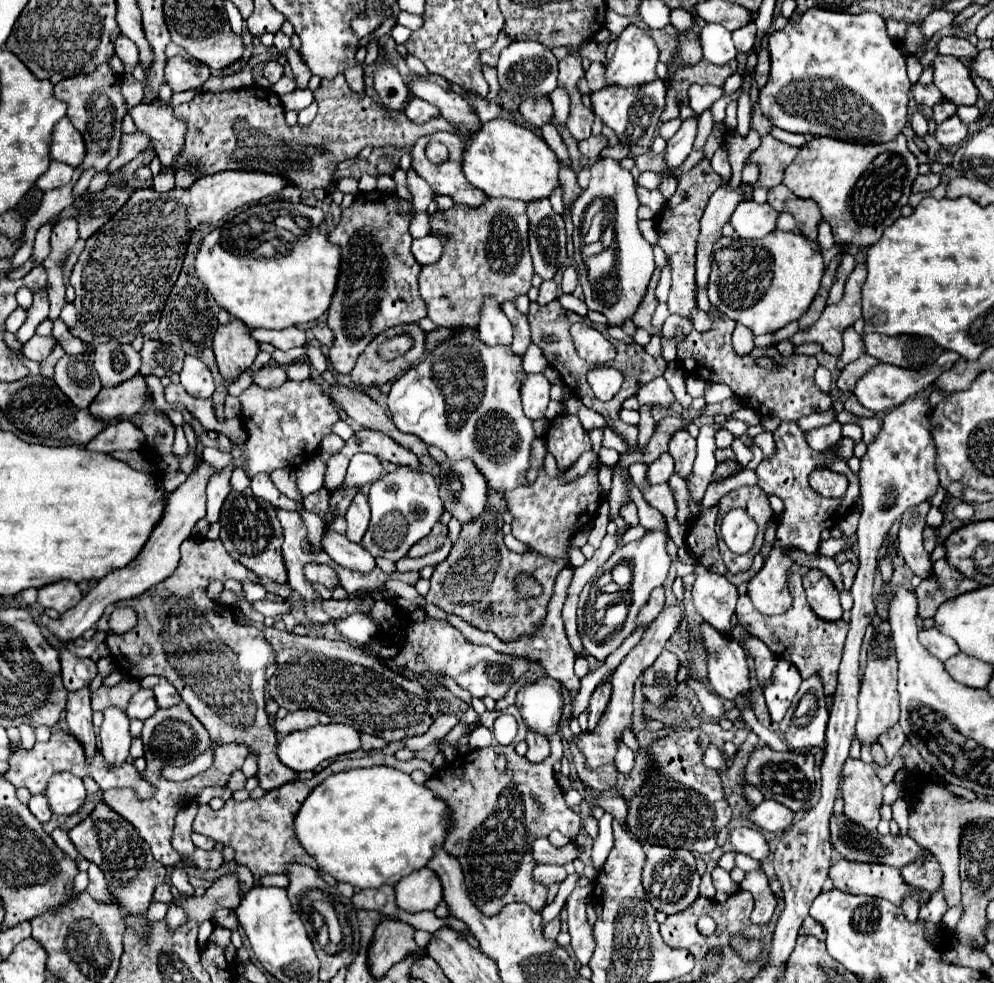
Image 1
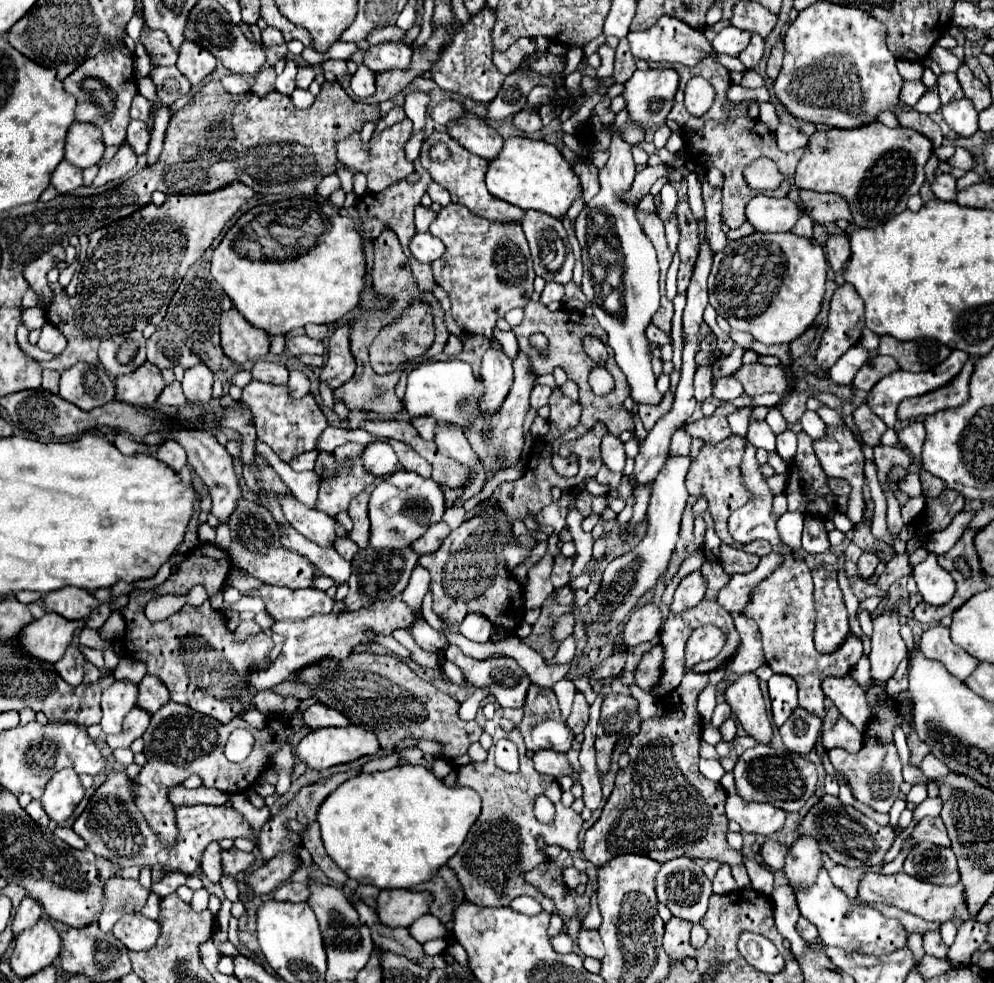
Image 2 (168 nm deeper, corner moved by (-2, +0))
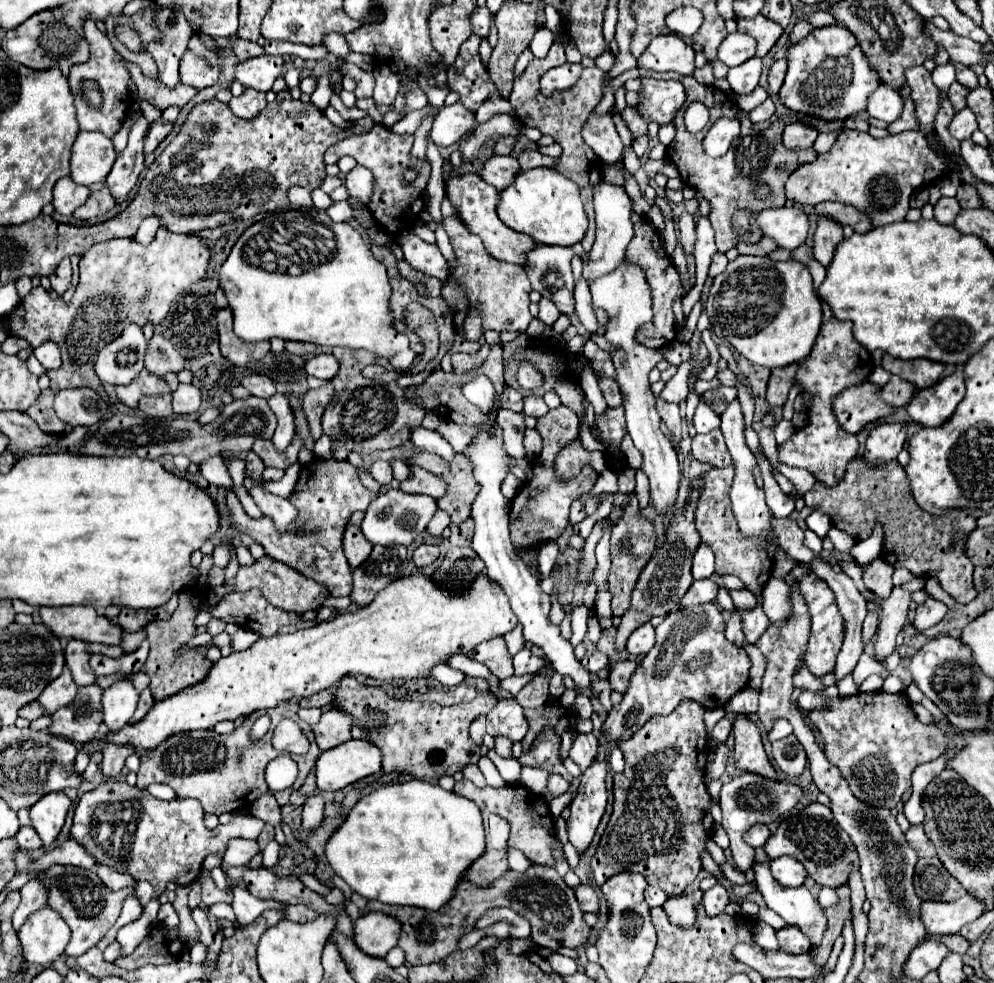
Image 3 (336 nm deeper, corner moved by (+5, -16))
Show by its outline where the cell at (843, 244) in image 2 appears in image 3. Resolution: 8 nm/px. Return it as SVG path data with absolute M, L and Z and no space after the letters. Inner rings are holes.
M818 216L818 228L814 232L814 246L812 246L814 258L824 266L828 266L834 256L834 248L842 238L844 236L840 222L836 222L830 216Z

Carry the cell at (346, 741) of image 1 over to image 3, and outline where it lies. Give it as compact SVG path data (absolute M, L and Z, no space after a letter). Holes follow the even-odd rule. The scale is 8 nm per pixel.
M348 740L320 754L316 784L320 790L342 790L382 770L382 752L368 740Z

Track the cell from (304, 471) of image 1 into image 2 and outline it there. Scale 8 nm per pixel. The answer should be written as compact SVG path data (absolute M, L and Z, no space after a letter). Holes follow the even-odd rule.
M311 450L311 452L307 452L307 454L303 454L303 456L299 456L295 462L291 462L291 468L295 470L295 472L307 472L307 470L313 470L315 468L315 460L317 460L317 450Z

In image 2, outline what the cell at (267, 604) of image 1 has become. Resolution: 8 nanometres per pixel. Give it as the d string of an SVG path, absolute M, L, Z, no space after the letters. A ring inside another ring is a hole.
M265 586L263 590L253 592L253 596L265 600L265 608L275 620L303 620L315 614L329 614L333 608L333 600L323 590L315 588L291 590Z

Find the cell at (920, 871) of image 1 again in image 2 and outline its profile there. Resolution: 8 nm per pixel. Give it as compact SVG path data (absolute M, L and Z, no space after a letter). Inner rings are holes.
M931 842L915 844L903 864L903 870L909 876L915 876L917 880L931 884L953 886L959 882L957 860L951 848L943 848Z

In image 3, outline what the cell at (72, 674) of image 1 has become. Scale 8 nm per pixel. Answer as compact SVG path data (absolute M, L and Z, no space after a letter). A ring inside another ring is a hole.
M66 666L64 672L56 680L52 680L44 688L44 692L38 696L38 704L44 708L46 714L52 714L58 708L70 704L74 700L74 696L76 696L76 684L74 684L72 674L70 674L70 670Z

